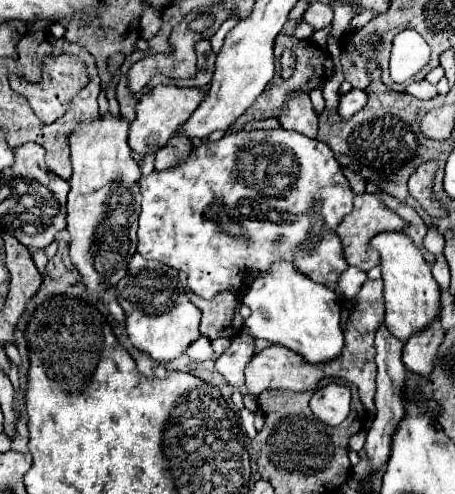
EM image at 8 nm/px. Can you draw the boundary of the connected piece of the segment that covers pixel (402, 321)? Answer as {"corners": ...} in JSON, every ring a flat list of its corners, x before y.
{"corners":[[379,233,371,239,371,247,381,253,381,269,385,283,385,323,387,329,401,341,427,329,439,319,439,285,431,275,431,265,405,233]]}

